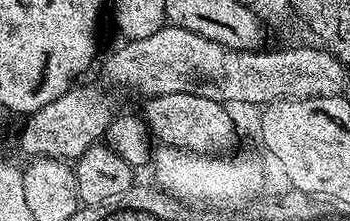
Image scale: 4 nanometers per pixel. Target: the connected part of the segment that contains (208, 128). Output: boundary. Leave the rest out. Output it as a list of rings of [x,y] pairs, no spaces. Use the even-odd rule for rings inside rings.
[[[167,93],[154,95],[144,100],[143,118],[154,136],[161,138],[162,144],[191,151],[195,155],[220,156],[234,150],[237,127],[229,116],[230,108],[195,93]]]

